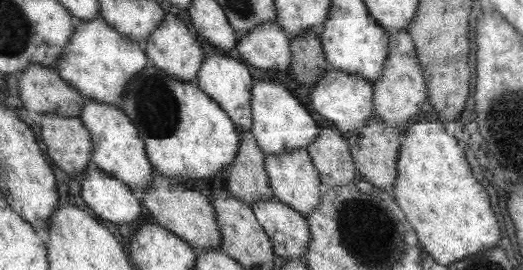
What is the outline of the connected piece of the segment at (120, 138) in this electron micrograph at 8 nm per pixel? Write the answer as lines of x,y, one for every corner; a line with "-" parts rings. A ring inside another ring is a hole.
86,99
78,120
88,130
92,140
91,166
107,176
124,181
129,188
133,188
133,192
137,192
137,196
143,197
153,180
153,170
147,161
143,142
139,140
139,134
128,116
118,107

